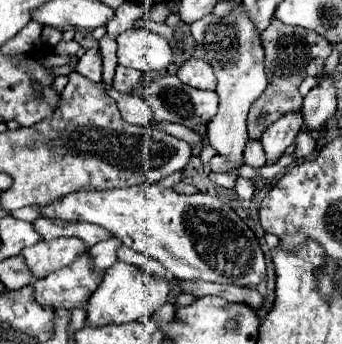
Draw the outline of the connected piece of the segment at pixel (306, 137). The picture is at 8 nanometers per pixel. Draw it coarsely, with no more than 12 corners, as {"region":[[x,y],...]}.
{"region":[[311,132],[297,134],[293,156],[307,160],[315,152],[315,138]]}

